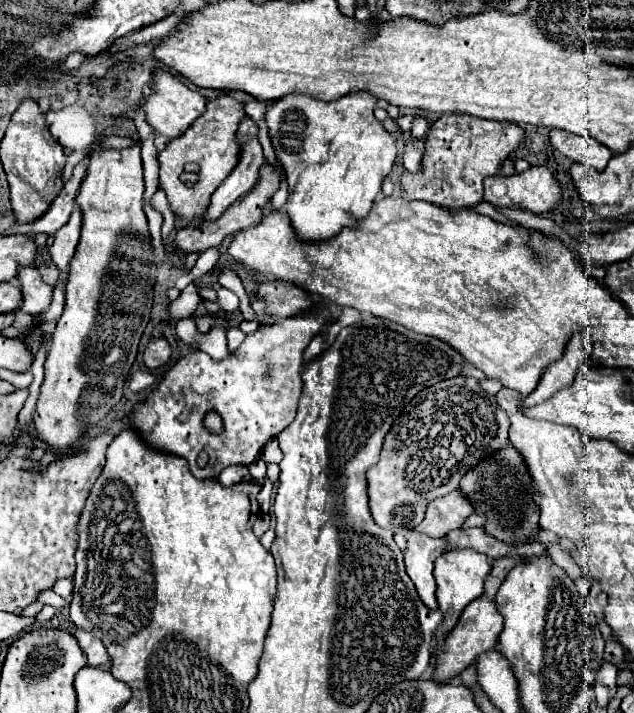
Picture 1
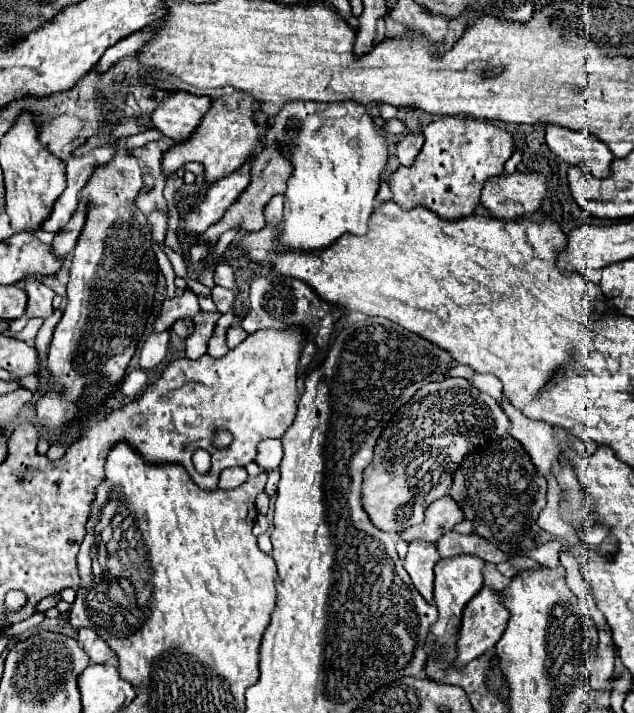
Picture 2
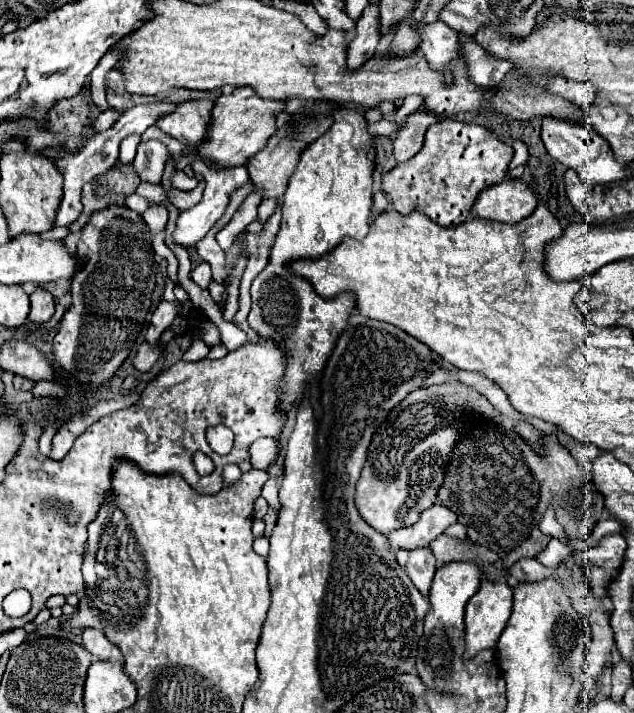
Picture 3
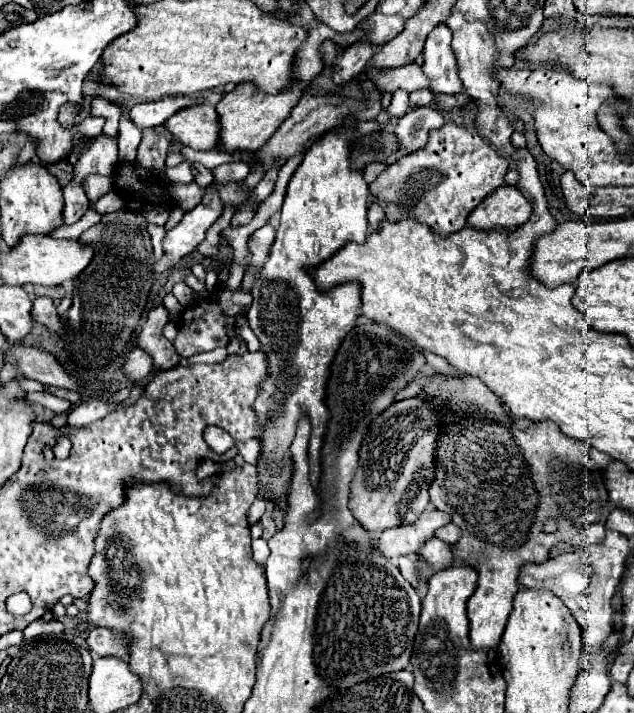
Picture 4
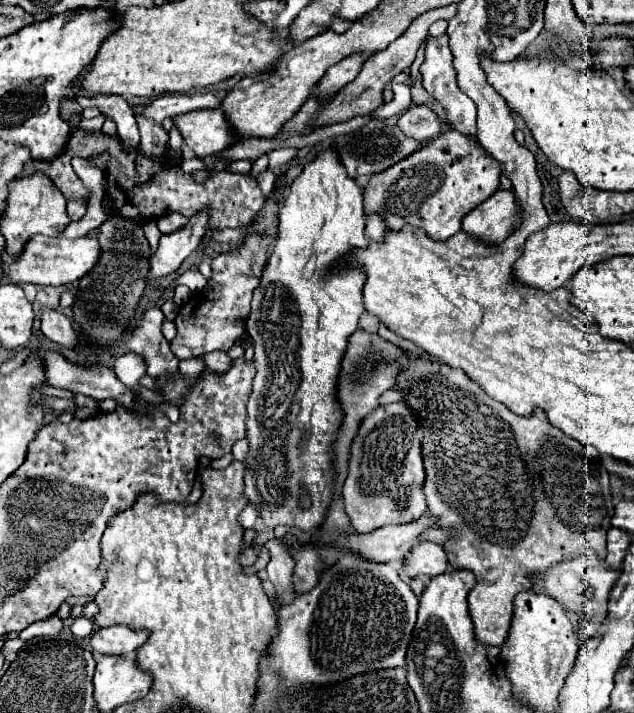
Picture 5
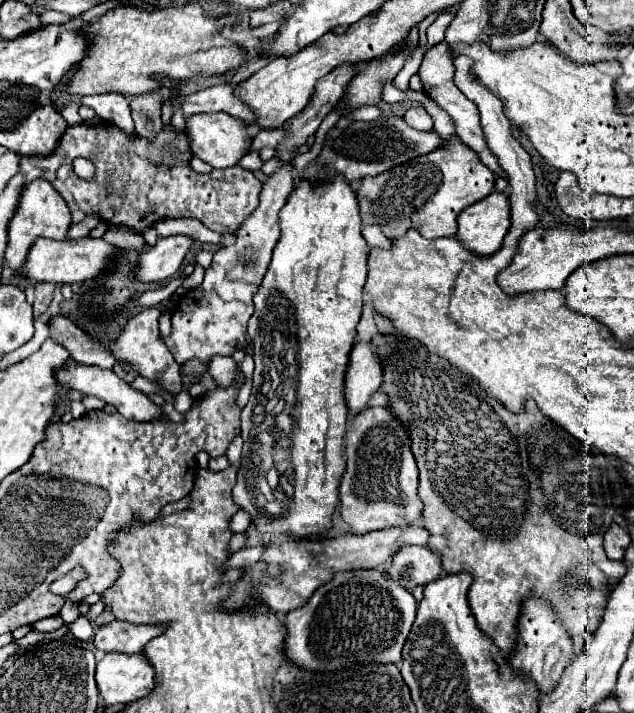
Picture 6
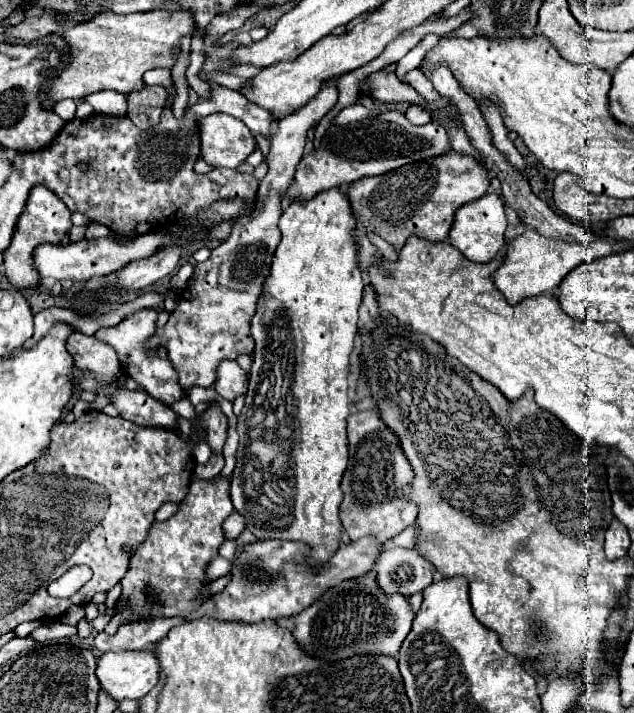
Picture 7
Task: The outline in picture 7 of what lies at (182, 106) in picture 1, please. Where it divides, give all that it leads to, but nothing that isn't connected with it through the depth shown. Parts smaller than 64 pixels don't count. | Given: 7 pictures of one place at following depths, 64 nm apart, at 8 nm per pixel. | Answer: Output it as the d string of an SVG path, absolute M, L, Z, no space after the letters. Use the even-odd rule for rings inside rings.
M228 114L198 118L200 156L214 168L238 168L256 148L248 126Z

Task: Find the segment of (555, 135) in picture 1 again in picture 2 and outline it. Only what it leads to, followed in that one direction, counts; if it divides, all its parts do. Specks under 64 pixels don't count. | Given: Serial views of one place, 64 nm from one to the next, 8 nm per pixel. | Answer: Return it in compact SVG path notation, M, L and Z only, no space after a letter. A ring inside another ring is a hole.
M548 124L546 144L564 162L580 166L594 178L606 178L610 174L610 162L614 160L610 148L588 132L574 132Z

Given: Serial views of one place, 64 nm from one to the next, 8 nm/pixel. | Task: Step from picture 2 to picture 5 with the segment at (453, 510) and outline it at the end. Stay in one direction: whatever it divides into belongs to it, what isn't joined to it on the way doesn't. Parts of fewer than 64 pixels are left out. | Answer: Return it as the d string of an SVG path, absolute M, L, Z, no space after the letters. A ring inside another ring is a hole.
M426 512L420 520L400 526L384 526L370 534L352 534L350 550L374 560L374 562L390 562L402 560L412 552L414 544L420 544L420 536L426 528L436 526L436 516Z

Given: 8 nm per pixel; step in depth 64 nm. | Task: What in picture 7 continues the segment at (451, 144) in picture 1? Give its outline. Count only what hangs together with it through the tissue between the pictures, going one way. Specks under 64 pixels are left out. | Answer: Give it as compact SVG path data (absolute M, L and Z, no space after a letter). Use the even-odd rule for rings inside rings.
M446 152L444 156L408 164L396 172L362 178L348 188L352 212L358 220L358 232L376 232L396 250L412 234L440 242L446 240L460 206L482 198L490 188L490 172L474 158L462 152Z

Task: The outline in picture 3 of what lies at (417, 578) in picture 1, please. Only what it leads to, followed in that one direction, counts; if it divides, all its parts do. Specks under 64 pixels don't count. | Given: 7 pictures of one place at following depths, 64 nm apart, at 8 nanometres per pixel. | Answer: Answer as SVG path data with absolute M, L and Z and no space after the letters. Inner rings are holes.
M428 546L416 548L410 552L406 570L408 570L408 576L414 582L414 586L420 590L420 594L428 596L430 584L434 578L434 570L436 570L436 556L432 556L432 552L428 552Z

